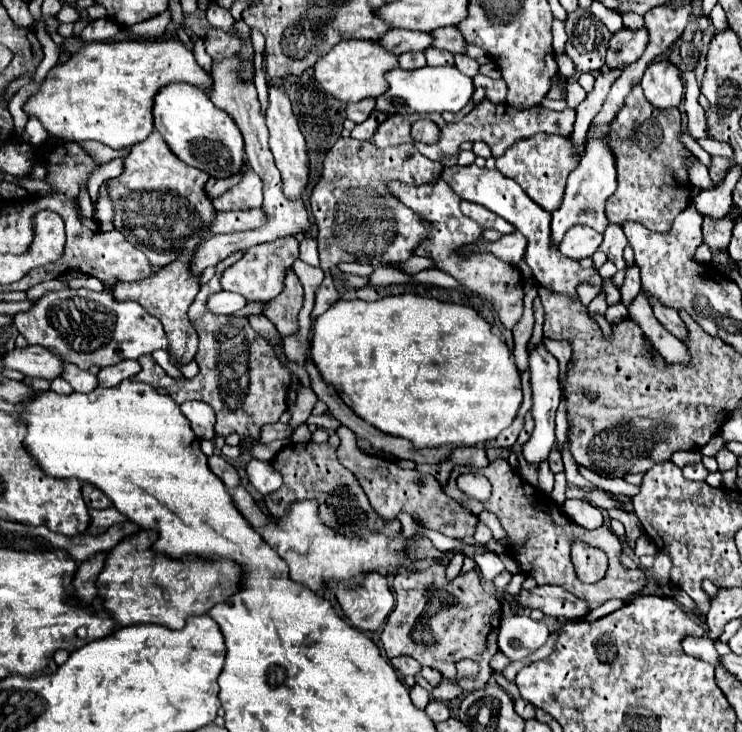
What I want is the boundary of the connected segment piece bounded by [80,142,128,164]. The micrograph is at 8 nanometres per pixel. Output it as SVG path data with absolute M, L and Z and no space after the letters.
M82 142L80 144L84 150L86 150L86 154L90 154L98 164L106 164L106 162L110 162L110 160L114 160L114 158L124 158L126 154L128 154L128 150L110 150L108 146L102 146L100 142Z

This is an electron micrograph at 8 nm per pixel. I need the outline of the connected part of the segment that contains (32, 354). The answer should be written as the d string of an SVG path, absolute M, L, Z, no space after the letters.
M26 346L22 350L12 350L4 356L6 368L18 370L24 376L54 380L62 376L62 360L42 346Z

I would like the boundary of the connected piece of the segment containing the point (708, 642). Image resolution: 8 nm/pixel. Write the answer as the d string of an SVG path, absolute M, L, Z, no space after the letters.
M688 636L684 638L682 646L686 650L686 654L698 658L698 660L704 660L704 662L710 662L712 666L718 666L718 652L714 648L718 638L710 638L710 636L702 636L702 638L694 638L694 636Z

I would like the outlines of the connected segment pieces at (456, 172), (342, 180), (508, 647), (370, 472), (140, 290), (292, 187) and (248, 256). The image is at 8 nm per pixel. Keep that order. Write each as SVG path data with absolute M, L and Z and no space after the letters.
M470 164L470 166L444 168L442 176L462 200L476 202L476 204L492 210L494 214L508 220L516 230L520 230L526 236L528 246L526 246L524 262L530 266L532 276L540 286L544 284L544 286L552 288L554 292L562 292L562 294L568 294L572 298L578 298L576 296L576 286L580 282L590 282L590 284L600 284L602 282L602 278L598 276L598 272L594 268L582 268L576 260L570 260L570 258L562 256L558 246L550 244L550 212L546 212L534 200L530 200L516 182L502 176L498 170L478 168L476 164Z
M338 138L336 144L330 148L330 152L324 158L322 166L322 180L314 186L310 194L312 204L312 216L318 226L318 252L320 252L320 268L324 270L324 280L316 288L316 302L310 318L314 320L320 316L328 306L332 306L340 294L332 282L330 268L342 264L342 262L362 262L372 264L374 268L384 268L384 262L402 262L408 256L412 256L414 248L422 242L426 228L418 214L410 212L404 204L400 204L384 186L388 180L398 180L404 184L426 184L434 182L441 175L443 165L440 162L424 158L412 144L402 146L390 146L388 150L380 150L372 142L360 142L354 138Z
M504 608L504 622L498 632L498 650L510 660L522 660L530 652L538 650L548 640L548 628L544 622L534 622L530 616L510 614Z
M342 426L336 430L336 434L340 436L340 446L338 446L338 460L342 466L346 466L360 482L360 486L364 488L372 508L384 518L384 520L394 520L396 514L400 512L408 512L416 518L422 518L422 522L430 528L430 530L438 530L448 538L456 538L456 540L470 540L476 528L476 516L470 514L462 504L454 502L454 498L446 496L442 486L438 484L438 480L430 474L420 474L416 470L402 470L396 462L382 458L382 456L372 456L366 454L358 448L354 434Z
M178 260L178 262L172 262L172 266L166 266L166 270L156 270L150 278L144 278L138 282L118 282L112 294L116 296L116 300L136 300L150 314L154 314L162 322L164 332L170 340L168 352L176 356L180 364L186 364L194 358L198 350L198 334L188 318L188 306L190 302L194 302L198 290L200 290L200 276L190 270L188 262Z
M274 84L268 90L268 110L266 110L266 126L270 132L270 150L276 160L276 168L282 174L282 184L284 184L284 194L288 198L302 198L306 192L306 186L310 182L310 166L308 166L308 146L306 140L298 128L298 122L292 114L290 100L286 92L276 88Z
M284 236L274 242L258 244L252 246L250 250L244 252L244 258L240 258L234 266L230 266L222 274L222 288L230 292L242 294L246 300L260 300L260 302L270 302L284 290L284 278L294 260L298 258L298 242L294 236Z

